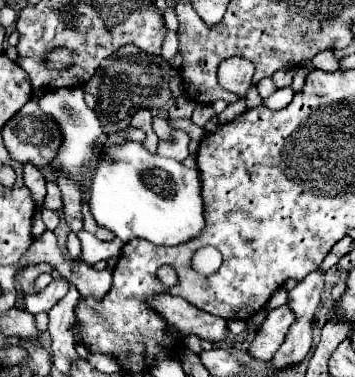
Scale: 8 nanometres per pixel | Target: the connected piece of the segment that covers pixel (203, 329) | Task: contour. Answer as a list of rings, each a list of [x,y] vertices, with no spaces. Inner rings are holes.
[[[161,294],[151,300],[151,306],[169,324],[177,326],[181,330],[181,336],[197,334],[199,338],[213,342],[213,344],[221,344],[227,340],[229,330],[227,330],[227,322],[223,318],[213,316],[209,312],[203,312],[177,296]]]

